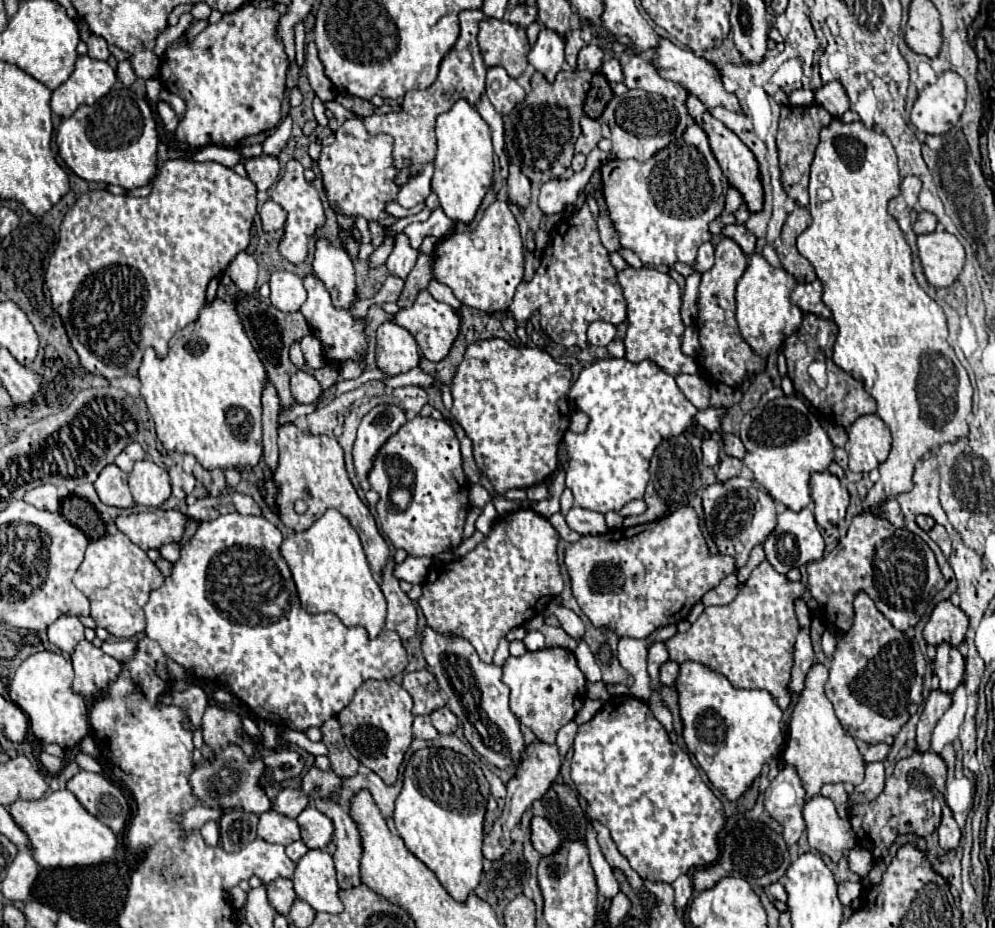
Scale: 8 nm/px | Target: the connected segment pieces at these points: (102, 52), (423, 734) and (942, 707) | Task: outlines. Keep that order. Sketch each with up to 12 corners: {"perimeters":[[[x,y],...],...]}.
{"perimeters":[[[99,36],[89,38],[89,56],[97,60],[109,58],[107,42]],[[415,716],[413,736],[431,742],[439,738],[429,716]],[[933,690],[917,724],[917,746],[925,752],[951,694]]]}

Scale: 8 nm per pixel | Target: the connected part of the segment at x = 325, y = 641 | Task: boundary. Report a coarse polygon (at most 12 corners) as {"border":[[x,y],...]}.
{"border":[[263,516],[201,522],[145,636],[303,732],[407,666],[307,614]]}

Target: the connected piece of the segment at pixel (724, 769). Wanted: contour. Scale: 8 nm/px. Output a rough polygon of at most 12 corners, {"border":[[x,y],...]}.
{"border":[[707,666],[677,678],[683,738],[737,800],[777,757],[783,712]]}

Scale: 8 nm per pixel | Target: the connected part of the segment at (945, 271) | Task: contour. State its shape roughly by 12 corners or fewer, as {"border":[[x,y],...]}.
{"border":[[939,228],[917,246],[929,284],[951,286],[965,264],[961,242]]}

